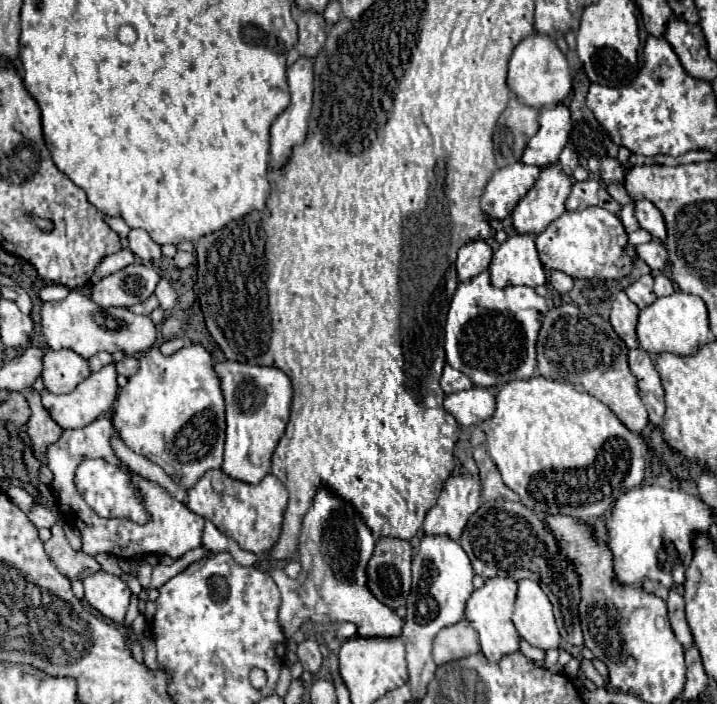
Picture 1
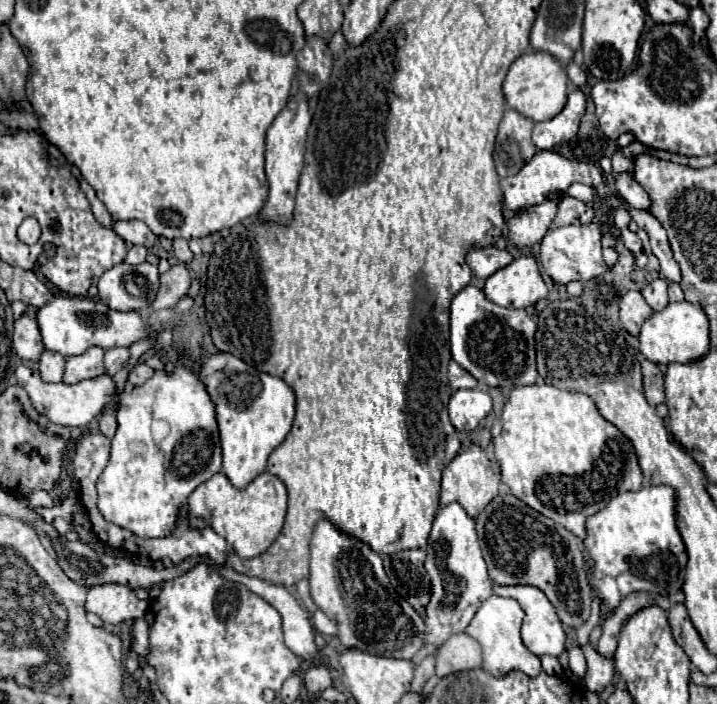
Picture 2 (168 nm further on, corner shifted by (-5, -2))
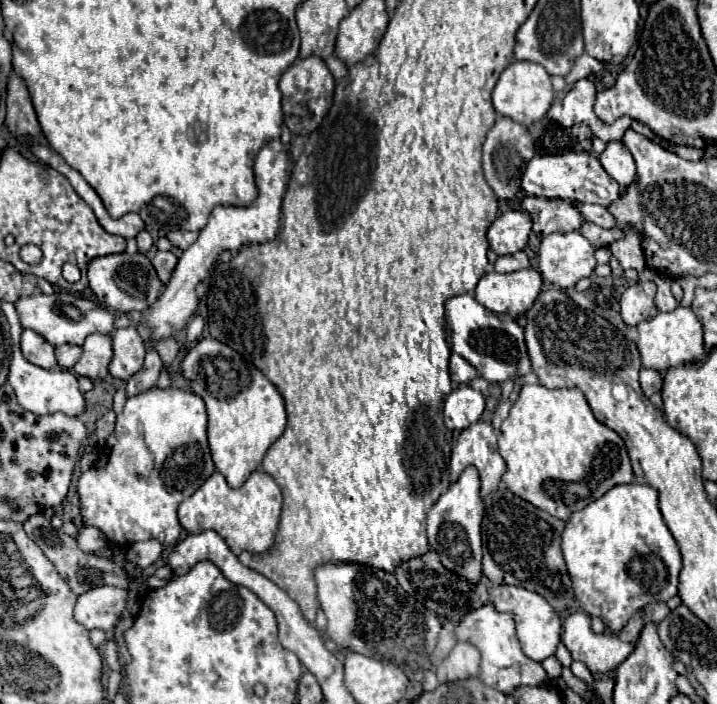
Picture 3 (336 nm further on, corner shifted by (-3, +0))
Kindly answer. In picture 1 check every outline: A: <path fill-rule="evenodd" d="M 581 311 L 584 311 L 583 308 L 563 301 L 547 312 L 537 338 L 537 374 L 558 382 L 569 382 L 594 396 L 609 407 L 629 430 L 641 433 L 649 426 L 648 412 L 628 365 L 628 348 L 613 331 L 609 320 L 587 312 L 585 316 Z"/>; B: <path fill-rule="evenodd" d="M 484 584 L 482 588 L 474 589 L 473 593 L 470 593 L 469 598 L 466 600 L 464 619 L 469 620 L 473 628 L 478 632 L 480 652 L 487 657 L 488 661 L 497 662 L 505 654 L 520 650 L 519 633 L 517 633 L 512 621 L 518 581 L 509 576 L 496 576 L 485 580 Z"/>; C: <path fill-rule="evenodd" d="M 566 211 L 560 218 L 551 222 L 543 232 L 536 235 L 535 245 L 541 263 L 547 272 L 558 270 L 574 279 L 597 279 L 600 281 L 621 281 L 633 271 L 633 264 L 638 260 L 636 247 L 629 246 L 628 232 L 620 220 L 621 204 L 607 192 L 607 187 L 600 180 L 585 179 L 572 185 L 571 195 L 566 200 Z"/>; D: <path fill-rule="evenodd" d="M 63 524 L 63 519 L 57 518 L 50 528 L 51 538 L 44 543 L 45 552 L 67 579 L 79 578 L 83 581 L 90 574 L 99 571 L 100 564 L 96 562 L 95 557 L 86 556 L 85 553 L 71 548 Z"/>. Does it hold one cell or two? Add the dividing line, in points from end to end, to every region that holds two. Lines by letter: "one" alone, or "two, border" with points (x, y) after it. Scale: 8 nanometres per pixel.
A: one
B: one
C: two, border (566, 211), (597, 205), (618, 216)
D: one

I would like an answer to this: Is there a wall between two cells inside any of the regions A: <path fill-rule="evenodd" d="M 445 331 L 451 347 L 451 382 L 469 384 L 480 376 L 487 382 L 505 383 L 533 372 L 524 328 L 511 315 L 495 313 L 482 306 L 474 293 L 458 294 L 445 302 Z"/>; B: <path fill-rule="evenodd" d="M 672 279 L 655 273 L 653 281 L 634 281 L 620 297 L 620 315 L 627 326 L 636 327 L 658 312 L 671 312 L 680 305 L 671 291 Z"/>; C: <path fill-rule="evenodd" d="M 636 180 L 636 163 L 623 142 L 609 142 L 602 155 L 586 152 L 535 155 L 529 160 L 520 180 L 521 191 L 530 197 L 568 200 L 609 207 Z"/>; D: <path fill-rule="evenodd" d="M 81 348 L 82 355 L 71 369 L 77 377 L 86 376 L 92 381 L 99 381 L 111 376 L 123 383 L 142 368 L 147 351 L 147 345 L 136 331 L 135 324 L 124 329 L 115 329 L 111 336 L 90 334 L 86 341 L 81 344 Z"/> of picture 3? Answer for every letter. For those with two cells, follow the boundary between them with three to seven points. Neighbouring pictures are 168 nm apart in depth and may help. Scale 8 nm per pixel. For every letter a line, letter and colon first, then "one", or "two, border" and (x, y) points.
A: two, border (451, 353), (454, 352), (461, 355), (479, 375)
B: two, border (653, 280), (655, 286), (652, 296), (653, 303), (659, 311)
C: two, border (598, 156), (599, 163), (603, 169), (623, 190)
D: two, border (111, 336), (112, 355), (107, 365), (110, 375)

